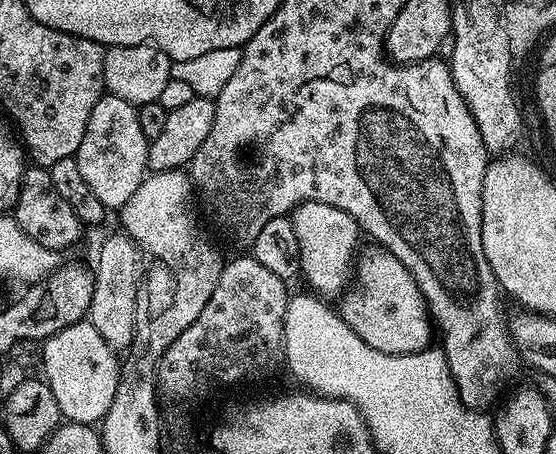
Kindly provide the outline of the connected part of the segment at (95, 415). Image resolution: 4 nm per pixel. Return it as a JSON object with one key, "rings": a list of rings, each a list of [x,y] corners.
{"rings":[[[90,321],[61,329],[41,347],[42,378],[49,389],[53,389],[53,397],[57,397],[60,416],[72,423],[95,425],[105,417],[117,393],[120,366],[121,359],[116,348],[109,346]]]}

